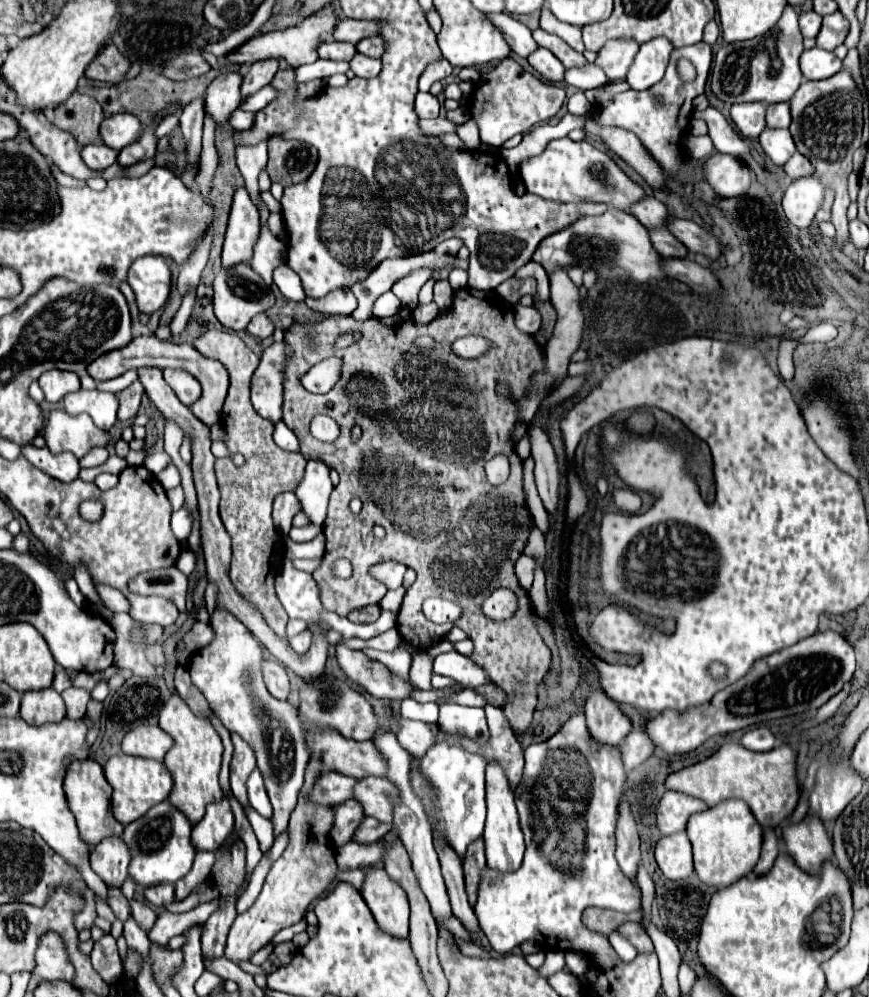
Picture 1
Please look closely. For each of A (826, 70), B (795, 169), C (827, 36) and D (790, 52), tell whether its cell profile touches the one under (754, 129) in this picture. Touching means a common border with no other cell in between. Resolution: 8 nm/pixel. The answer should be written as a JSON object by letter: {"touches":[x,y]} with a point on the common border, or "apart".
{"A":"apart","B":"apart","C":"apart","D":{"touches":[748,102]}}

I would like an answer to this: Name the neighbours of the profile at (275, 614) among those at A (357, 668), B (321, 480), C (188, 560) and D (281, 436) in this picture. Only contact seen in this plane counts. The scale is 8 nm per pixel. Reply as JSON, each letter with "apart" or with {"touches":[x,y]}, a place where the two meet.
{"A":"apart","B":{"touches":[303,476]},"C":"apart","D":{"touches":[278,445]}}

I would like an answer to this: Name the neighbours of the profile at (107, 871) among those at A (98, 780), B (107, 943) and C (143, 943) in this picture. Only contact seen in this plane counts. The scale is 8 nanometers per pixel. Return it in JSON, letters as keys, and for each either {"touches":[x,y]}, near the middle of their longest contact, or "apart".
{"A":{"touches":[105,839]},"B":"apart","C":"apart"}

